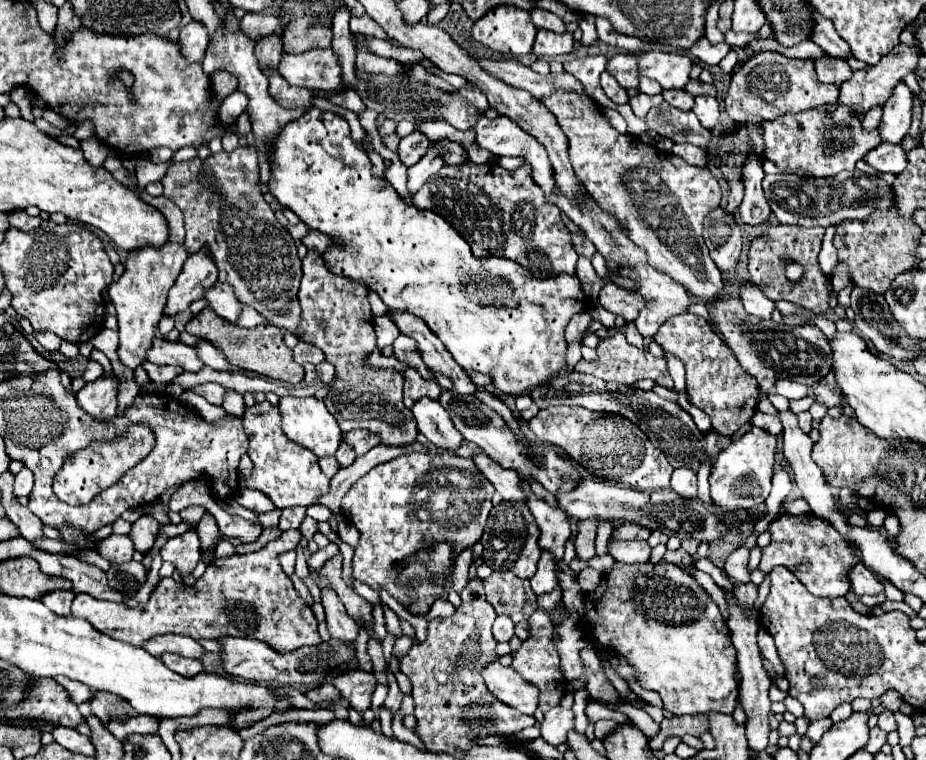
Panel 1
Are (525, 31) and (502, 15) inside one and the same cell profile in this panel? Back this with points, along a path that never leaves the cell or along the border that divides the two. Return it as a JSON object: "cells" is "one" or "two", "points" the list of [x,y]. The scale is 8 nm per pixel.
{"cells":"one","points":[[512,27]]}

